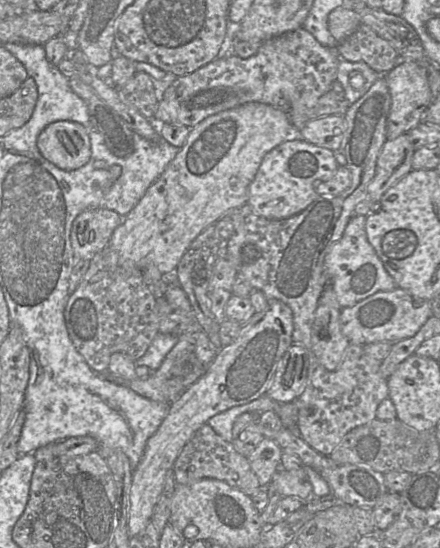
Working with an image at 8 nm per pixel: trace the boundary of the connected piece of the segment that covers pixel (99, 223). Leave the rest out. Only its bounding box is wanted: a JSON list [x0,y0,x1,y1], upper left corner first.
[70,208,124,260]

